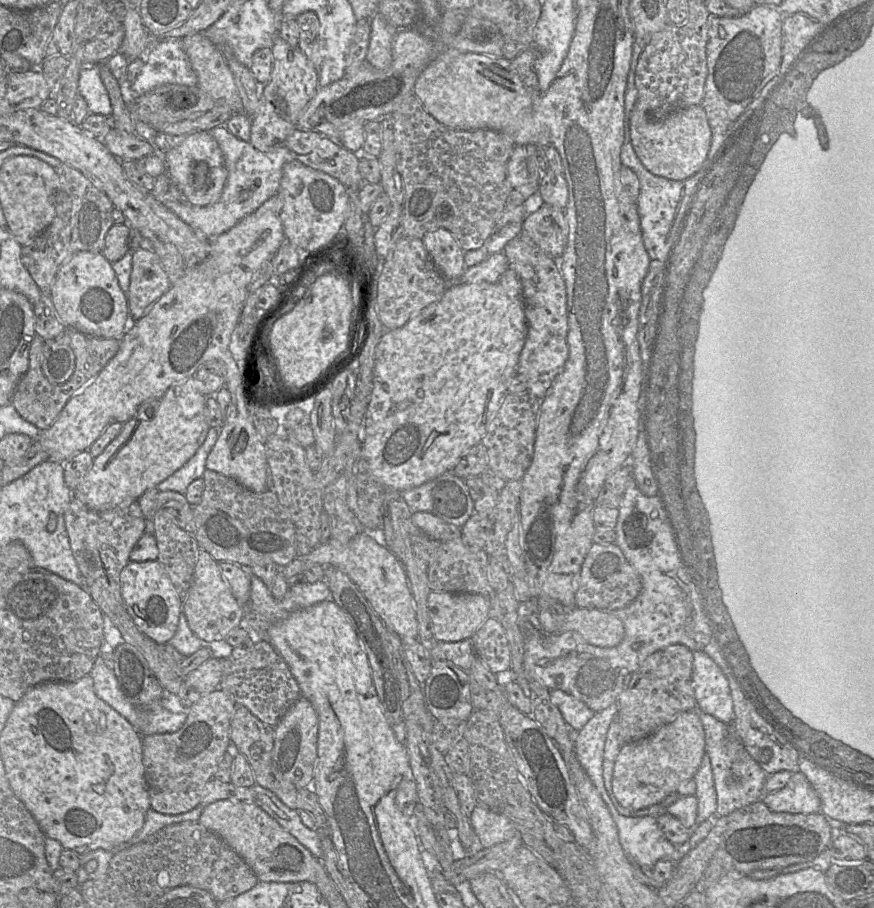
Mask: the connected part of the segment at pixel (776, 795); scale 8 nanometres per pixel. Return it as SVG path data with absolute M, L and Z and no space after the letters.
M801 772L793 773L782 789L765 794L762 802L773 812L811 814L821 811L821 801Z

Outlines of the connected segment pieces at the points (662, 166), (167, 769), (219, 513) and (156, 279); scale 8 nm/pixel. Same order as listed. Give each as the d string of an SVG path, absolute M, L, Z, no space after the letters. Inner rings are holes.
M637 101L630 116L630 138L637 157L650 173L669 180L685 180L702 167L711 130L700 104L674 112L658 112L656 117L651 117L645 112L645 105Z
M216 689L186 708L187 719L178 731L142 737L142 762L150 808L163 814L180 814L201 801L203 789L214 778L223 755L226 752L235 755L230 732L236 705L227 692Z
M206 469L202 475L204 490L201 500L193 506L195 539L217 562L231 562L240 566L253 566L260 560L271 560L278 567L284 567L296 558L296 526L281 506L274 491L256 493L236 480L218 472Z
M151 248L134 250L127 293L130 316L135 321L142 318L171 285L158 255Z

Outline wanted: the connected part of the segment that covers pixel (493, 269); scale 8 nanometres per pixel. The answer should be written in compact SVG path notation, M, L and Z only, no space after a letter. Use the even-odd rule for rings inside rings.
M503 252L489 255L481 263L466 267L463 275L456 279L446 279L446 289L450 286L480 282L495 283L508 269L508 261Z

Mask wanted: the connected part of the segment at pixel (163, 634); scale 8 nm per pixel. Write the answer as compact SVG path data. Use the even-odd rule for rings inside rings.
M158 560L129 561L120 573L121 594L137 628L157 644L167 643L175 634L181 613L181 601Z

